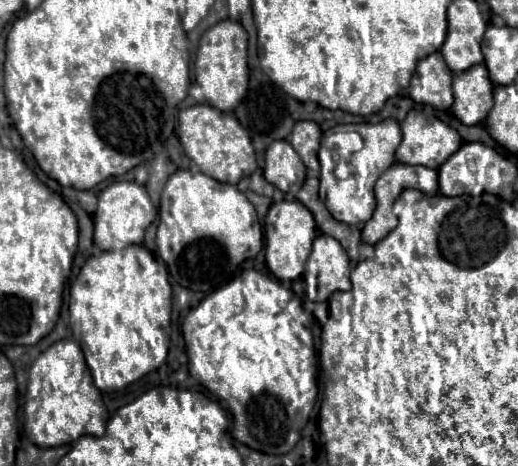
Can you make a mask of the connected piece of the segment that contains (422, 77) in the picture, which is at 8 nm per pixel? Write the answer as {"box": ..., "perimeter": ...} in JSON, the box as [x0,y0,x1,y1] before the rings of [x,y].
{"box":[408,51,452,111],"perimeter":[[[438,51],[418,63],[408,93],[416,103],[432,105],[442,111],[452,107],[452,71]]]}

